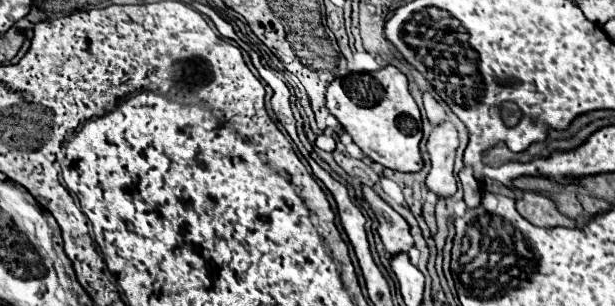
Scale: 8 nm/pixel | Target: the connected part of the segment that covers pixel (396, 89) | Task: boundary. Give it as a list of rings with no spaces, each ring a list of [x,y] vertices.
[[[393,65],[373,73],[337,77],[327,89],[327,109],[339,119],[353,143],[375,163],[401,173],[421,171],[421,115],[407,89],[407,77]]]

